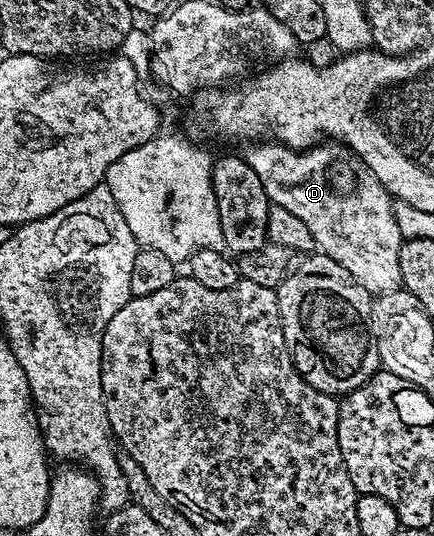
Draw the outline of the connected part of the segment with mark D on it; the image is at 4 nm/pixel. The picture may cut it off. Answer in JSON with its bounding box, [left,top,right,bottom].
[243,142,402,297]

